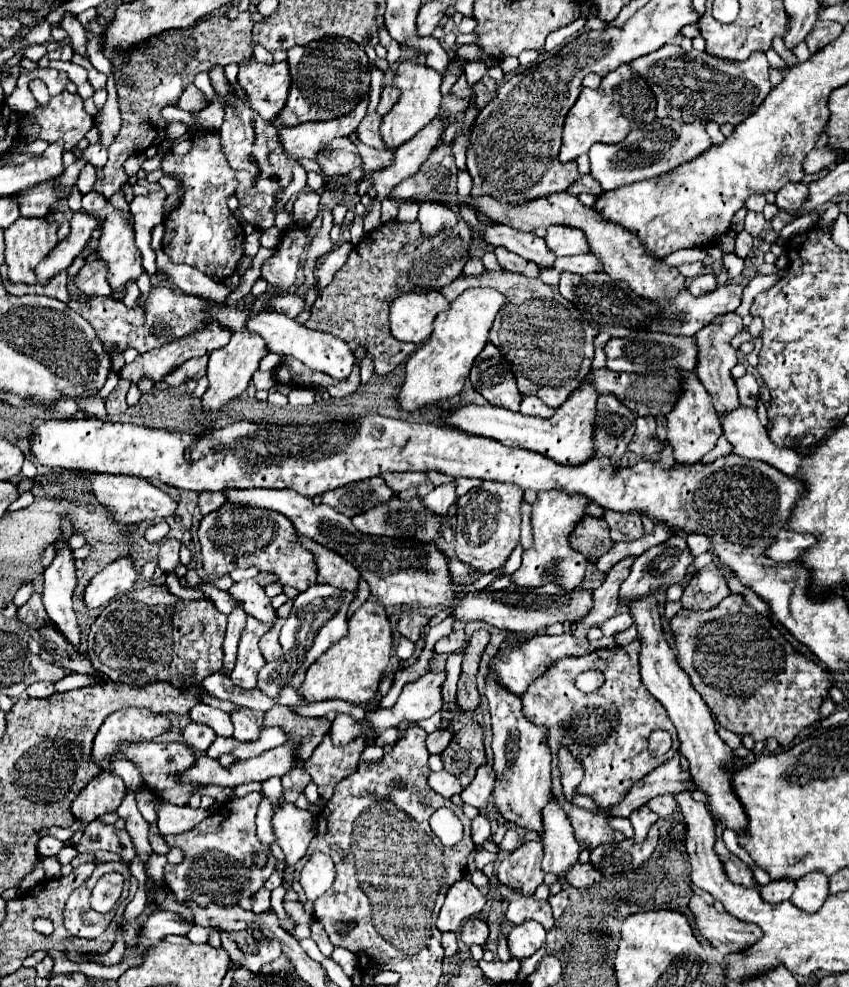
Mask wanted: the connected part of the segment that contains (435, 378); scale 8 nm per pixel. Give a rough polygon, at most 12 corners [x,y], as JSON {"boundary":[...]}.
{"boundary":[[467,288],[407,360],[397,406],[457,396],[503,304]]}

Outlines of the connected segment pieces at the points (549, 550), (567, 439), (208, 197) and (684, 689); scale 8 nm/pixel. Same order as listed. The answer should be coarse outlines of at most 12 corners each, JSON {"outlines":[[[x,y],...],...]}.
{"outlines":[[[537,494],[533,544],[511,584],[575,590],[587,558],[567,542],[589,504]],[[581,384],[551,418],[461,406],[443,424],[579,466],[595,456],[599,392]],[[219,136],[165,154],[185,186],[163,252],[209,278],[235,274],[245,232],[227,208],[237,172]],[[657,600],[629,602],[643,686],[675,724],[713,818],[743,832],[747,814],[717,736],[663,636]]]}

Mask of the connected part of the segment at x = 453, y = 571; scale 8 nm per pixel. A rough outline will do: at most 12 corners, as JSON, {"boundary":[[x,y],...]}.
{"boundary":[[459,560],[448,563],[450,575],[462,583],[474,573],[473,568]]}

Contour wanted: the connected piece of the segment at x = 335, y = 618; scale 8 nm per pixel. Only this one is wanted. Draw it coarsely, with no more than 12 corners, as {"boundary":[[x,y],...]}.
{"boundary":[[315,584],[293,600],[283,654],[259,672],[277,698],[347,634],[351,592]]}

